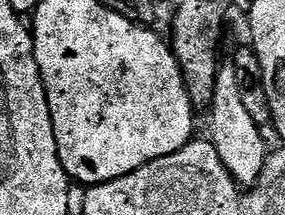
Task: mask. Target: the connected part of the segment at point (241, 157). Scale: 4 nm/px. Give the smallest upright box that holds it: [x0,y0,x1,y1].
[209,61,269,185]

